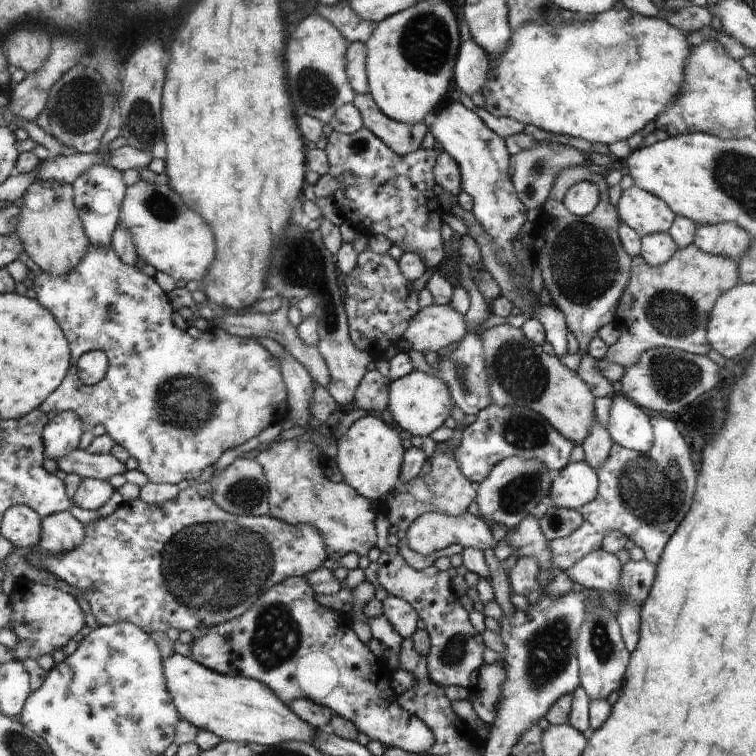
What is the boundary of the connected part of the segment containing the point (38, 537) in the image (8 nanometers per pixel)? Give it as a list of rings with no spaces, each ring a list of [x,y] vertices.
[[[28,505],[13,506],[4,517],[2,536],[17,548],[30,550],[43,541],[44,518]]]

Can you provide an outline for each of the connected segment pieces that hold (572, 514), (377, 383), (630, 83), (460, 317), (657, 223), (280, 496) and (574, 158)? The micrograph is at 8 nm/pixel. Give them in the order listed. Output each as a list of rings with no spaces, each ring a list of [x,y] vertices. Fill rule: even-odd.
[[[551,506],[539,522],[543,525],[543,533],[551,541],[576,532],[582,526],[582,514],[576,509]]]
[[[378,370],[368,371],[358,388],[355,404],[366,412],[383,412],[388,409],[388,392],[392,379]]]
[[[626,5],[612,7],[592,20],[566,21],[552,26],[530,22],[512,32],[511,45],[504,58],[489,60],[486,86],[482,88],[486,110],[492,116],[514,118],[520,124],[532,124],[552,134],[584,138],[598,144],[627,141],[636,130],[668,110],[683,90],[686,62],[691,56],[687,36],[678,27],[659,17],[633,14]]]
[[[429,305],[419,310],[402,338],[400,347],[405,351],[432,350],[438,352],[462,342],[471,332],[464,314],[448,305]]]
[[[636,185],[622,191],[616,210],[640,237],[668,233],[677,217],[663,199]]]
[[[275,440],[270,448],[262,450],[255,459],[263,465],[266,472],[267,485],[271,487],[271,516],[281,521],[296,525],[297,523],[314,526],[320,530],[320,534],[327,540],[327,550],[330,560],[339,560],[345,554],[358,554],[366,556],[378,542],[378,530],[375,519],[380,509],[375,509],[372,501],[364,498],[355,487],[348,486],[344,481],[334,484],[326,478],[322,460],[320,460],[320,448],[316,448],[312,442],[304,440]]]
[[[538,142],[536,146],[522,150],[520,154],[514,156],[513,182],[519,198],[527,205],[528,209],[540,209],[550,194],[558,172],[564,170],[566,166],[582,165],[586,160],[587,158],[582,156],[582,151],[576,148],[560,148],[560,146],[552,146],[548,142]]]

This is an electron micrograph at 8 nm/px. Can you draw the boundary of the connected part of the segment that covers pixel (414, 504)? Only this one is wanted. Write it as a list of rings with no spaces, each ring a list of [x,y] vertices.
[[[435,450],[431,455],[430,472],[426,476],[418,476],[410,482],[400,483],[398,486],[400,492],[390,492],[381,501],[381,509],[388,514],[390,524],[398,528],[396,536],[398,537],[398,550],[402,558],[408,566],[414,567],[416,570],[424,570],[432,566],[436,562],[436,558],[428,558],[428,556],[416,556],[409,546],[408,533],[410,526],[424,513],[440,513],[448,516],[462,516],[466,514],[468,506],[474,502],[476,498],[476,488],[478,484],[474,484],[463,474],[462,468],[459,466],[458,460],[455,458],[454,450],[452,452],[438,452]]]

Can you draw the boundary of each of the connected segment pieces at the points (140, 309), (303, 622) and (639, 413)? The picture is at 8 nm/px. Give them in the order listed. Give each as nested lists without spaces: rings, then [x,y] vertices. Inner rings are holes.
[[[91,244],[91,252],[84,258],[78,270],[74,270],[68,276],[56,276],[56,274],[43,271],[42,274],[35,278],[33,285],[39,301],[44,306],[47,306],[48,310],[51,310],[52,314],[55,314],[56,318],[59,319],[60,326],[63,326],[64,332],[71,341],[73,352],[73,366],[68,373],[67,380],[44,402],[40,409],[46,412],[46,414],[50,414],[54,410],[57,410],[58,413],[76,411],[84,418],[85,430],[90,432],[98,424],[105,425],[107,432],[114,440],[118,444],[125,446],[130,451],[130,454],[139,461],[138,469],[144,472],[150,481],[156,484],[180,484],[182,480],[197,479],[200,476],[200,472],[206,466],[214,464],[224,454],[224,450],[234,449],[236,446],[240,446],[250,440],[252,436],[258,436],[264,428],[272,426],[274,420],[278,420],[276,424],[282,425],[289,418],[288,391],[286,383],[283,380],[281,370],[283,367],[280,366],[278,358],[273,356],[270,351],[264,350],[258,340],[228,334],[228,331],[214,326],[209,326],[207,331],[204,331],[199,338],[190,338],[190,334],[178,328],[176,322],[174,322],[174,314],[176,314],[177,310],[172,306],[172,299],[168,291],[164,290],[163,286],[160,286],[160,283],[155,278],[144,274],[142,268],[136,268],[136,266],[130,266],[130,264],[124,262],[124,259],[120,258],[120,254],[118,254],[114,245],[110,246],[110,248],[104,248],[104,246],[94,246],[94,244]],[[92,351],[107,352],[111,360],[110,370],[106,378],[96,385],[88,385],[83,382],[78,366],[82,356]]]
[[[305,576],[287,578],[267,590],[242,617],[214,626],[203,637],[192,639],[189,643],[190,657],[203,663],[208,670],[263,682],[287,704],[299,698],[309,698],[312,702],[331,707],[335,715],[350,720],[362,734],[380,742],[386,749],[428,752],[434,746],[434,734],[420,718],[398,706],[398,695],[390,689],[388,676],[372,672],[377,657],[349,625],[345,614],[316,602],[314,594],[314,588]]]
[[[622,393],[611,399],[608,432],[613,442],[632,453],[648,454],[655,442],[655,430],[644,410]]]

